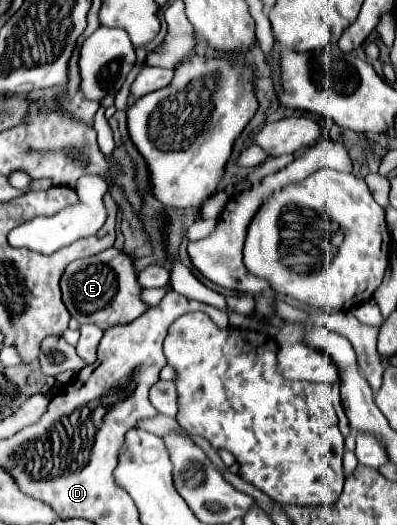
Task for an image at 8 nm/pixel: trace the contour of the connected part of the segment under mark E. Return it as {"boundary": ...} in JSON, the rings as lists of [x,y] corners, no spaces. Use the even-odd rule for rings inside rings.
{"boundary":[[[115,247],[87,259],[73,261],[61,277],[61,291],[65,307],[69,309],[71,317],[77,319],[81,325],[91,323],[107,329],[111,325],[131,323],[149,309],[149,305],[141,301],[143,287],[137,281],[133,257],[125,251],[117,251]]]}

